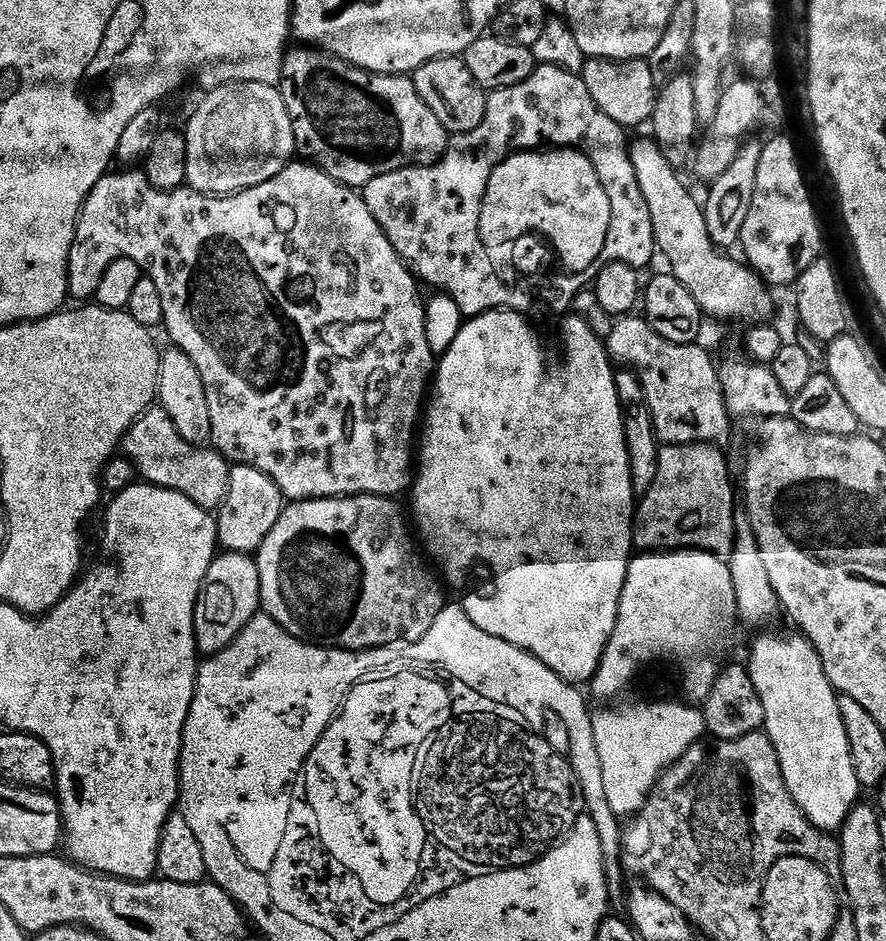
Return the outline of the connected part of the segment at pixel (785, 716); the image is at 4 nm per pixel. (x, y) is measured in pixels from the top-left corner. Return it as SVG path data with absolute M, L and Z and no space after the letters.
M760 636L752 644L746 667L758 698L762 698L763 731L778 754L786 790L815 828L839 833L850 810L861 799L862 789L854 774L850 742L838 710L840 696L826 678L822 658L805 636Z

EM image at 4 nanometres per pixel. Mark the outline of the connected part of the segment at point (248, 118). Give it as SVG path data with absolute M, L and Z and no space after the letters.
M262 82L219 84L196 108L186 127L187 187L205 196L230 196L243 188L253 188L277 176L293 159L296 139L279 87Z

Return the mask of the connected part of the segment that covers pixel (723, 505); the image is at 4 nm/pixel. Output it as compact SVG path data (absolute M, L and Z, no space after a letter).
M669 444L661 447L658 458L658 478L654 486L639 497L632 521L632 543L641 553L695 548L697 552L713 552L727 558L736 541L738 496L732 493L732 476L728 473L728 460L720 456L715 444Z

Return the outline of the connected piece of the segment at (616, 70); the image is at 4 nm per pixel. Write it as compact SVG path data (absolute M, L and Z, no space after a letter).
M588 58L584 64L582 79L586 90L590 90L590 98L594 98L594 106L606 114L606 118L614 118L625 130L633 130L639 124L647 125L652 119L658 93L658 85L650 75L647 60L594 60Z

